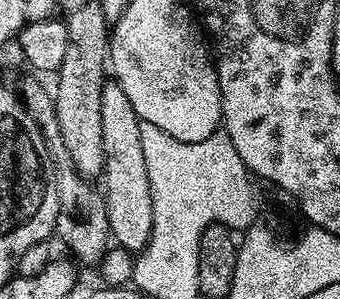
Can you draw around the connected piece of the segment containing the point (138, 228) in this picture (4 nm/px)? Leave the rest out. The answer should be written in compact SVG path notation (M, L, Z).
M107 82L100 94L100 130L104 137L104 166L100 191L106 203L108 226L113 243L135 254L142 253L152 234L152 190L140 139L142 119L132 110L128 94L117 82Z

